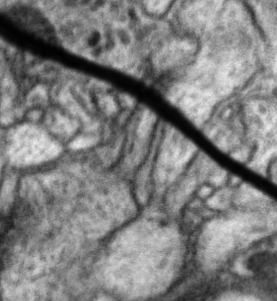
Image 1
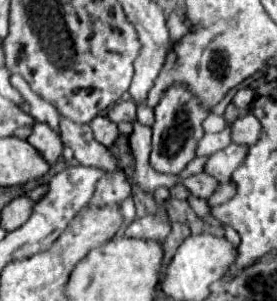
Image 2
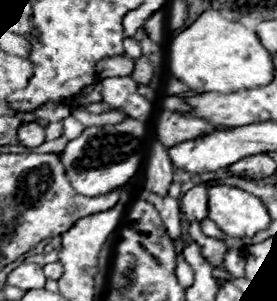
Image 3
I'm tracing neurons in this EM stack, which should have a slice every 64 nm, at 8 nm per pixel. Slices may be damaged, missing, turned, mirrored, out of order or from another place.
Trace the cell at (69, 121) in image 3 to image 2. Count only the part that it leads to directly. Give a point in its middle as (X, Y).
(214, 123)

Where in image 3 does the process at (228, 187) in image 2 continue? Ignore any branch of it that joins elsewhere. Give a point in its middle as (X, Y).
(116, 65)

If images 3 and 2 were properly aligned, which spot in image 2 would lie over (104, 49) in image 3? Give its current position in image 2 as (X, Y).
(238, 208)

